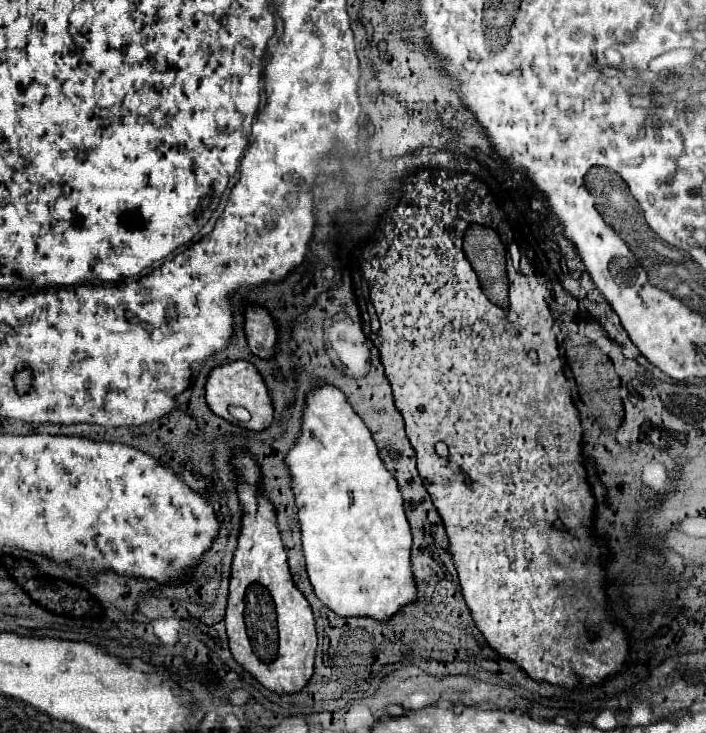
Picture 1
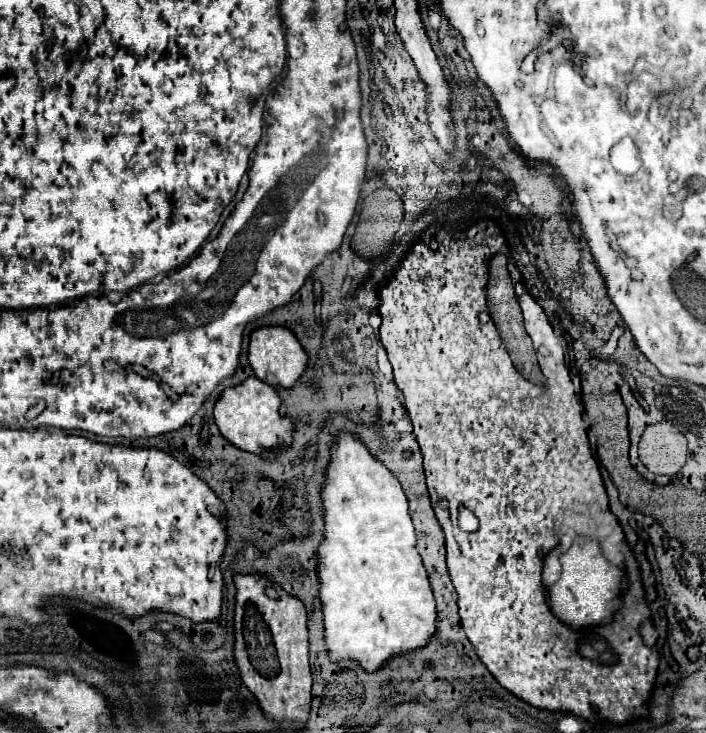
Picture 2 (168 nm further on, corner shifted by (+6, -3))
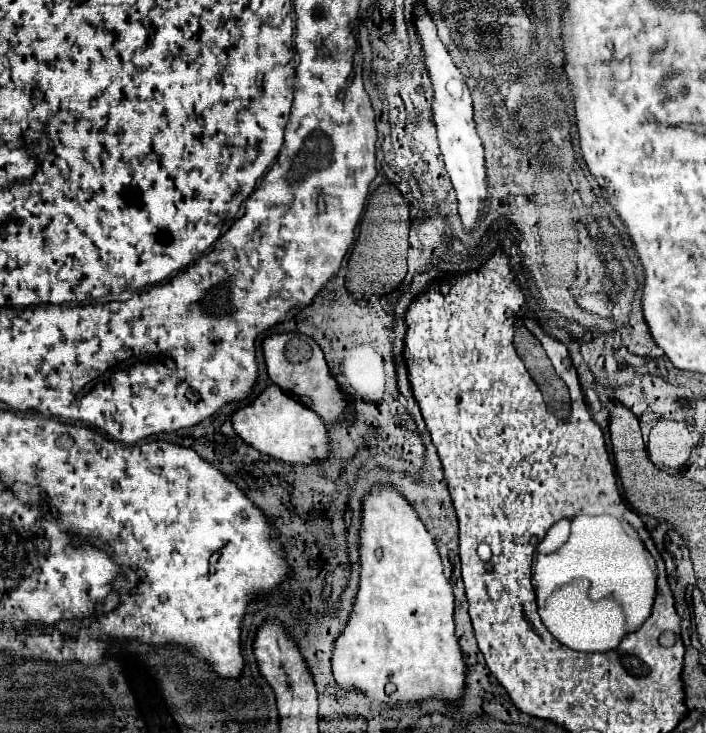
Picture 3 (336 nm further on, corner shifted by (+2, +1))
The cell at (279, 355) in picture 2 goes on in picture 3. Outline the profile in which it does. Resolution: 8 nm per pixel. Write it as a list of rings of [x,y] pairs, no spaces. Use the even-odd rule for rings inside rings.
[[[281,332],[281,334],[271,334],[263,340],[263,358],[265,358],[265,366],[267,366],[267,374],[271,378],[271,382],[275,382],[283,392],[295,394],[295,398],[305,404],[307,408],[313,408],[325,422],[345,422],[345,420],[353,420],[353,416],[347,410],[347,402],[345,396],[341,394],[337,382],[333,380],[333,376],[329,374],[327,362],[323,358],[323,352],[319,348],[319,344],[305,336],[305,334],[297,334],[297,332]],[[299,336],[299,362],[291,362],[285,354],[285,346],[289,340]]]

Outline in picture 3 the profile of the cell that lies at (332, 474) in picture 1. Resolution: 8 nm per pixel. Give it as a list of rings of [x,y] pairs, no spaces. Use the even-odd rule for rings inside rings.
[[[375,484],[361,502],[361,526],[359,526],[359,586],[357,586],[357,594],[355,594],[355,602],[353,602],[353,610],[349,614],[347,624],[343,626],[343,630],[339,632],[339,636],[335,638],[333,644],[333,656],[331,656],[331,666],[333,666],[333,676],[337,680],[339,686],[343,686],[345,690],[349,688],[357,688],[363,690],[367,696],[371,696],[373,700],[385,702],[389,706],[401,704],[401,702],[421,702],[427,700],[431,696],[439,696],[445,700],[457,700],[463,694],[463,684],[465,684],[465,664],[461,658],[461,650],[457,644],[457,636],[455,636],[455,624],[453,624],[453,588],[447,582],[447,578],[443,576],[443,566],[439,560],[439,552],[433,544],[431,534],[427,532],[425,524],[419,520],[415,508],[409,504],[409,500],[403,496],[401,490],[393,488],[391,484]],[[387,684],[391,684],[391,696],[387,694]]]

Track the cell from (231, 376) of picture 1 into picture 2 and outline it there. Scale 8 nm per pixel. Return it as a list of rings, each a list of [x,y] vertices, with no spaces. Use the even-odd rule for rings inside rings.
[[[249,376],[243,384],[235,386],[235,388],[227,388],[221,398],[217,400],[215,404],[215,424],[219,426],[221,434],[231,442],[235,444],[237,448],[245,450],[245,452],[251,452],[251,454],[261,454],[263,450],[271,450],[275,446],[279,446],[279,442],[283,440],[283,444],[291,444],[291,436],[295,432],[295,426],[293,426],[293,420],[289,416],[281,416],[279,414],[279,406],[281,406],[281,400],[279,400],[279,394],[275,392],[273,386],[257,380],[255,376]]]

